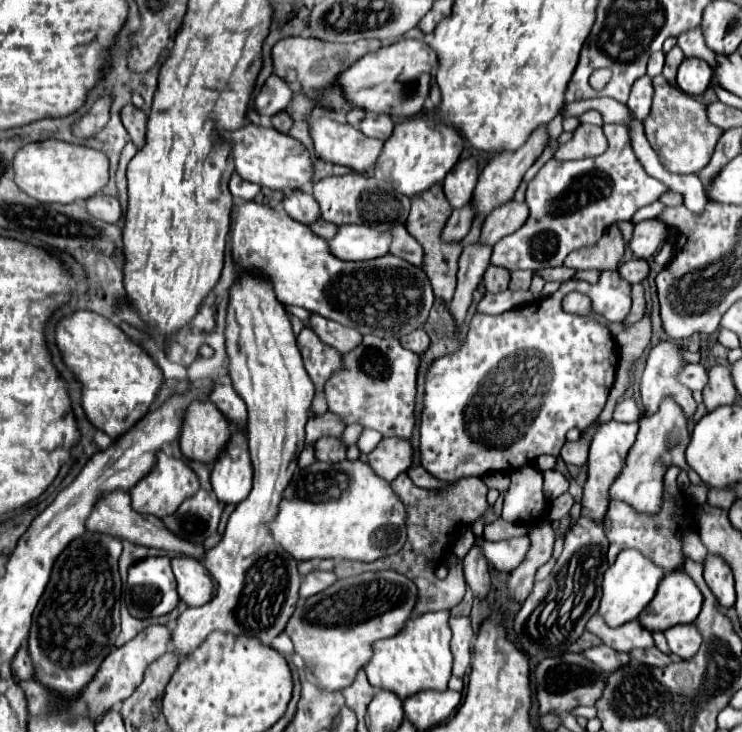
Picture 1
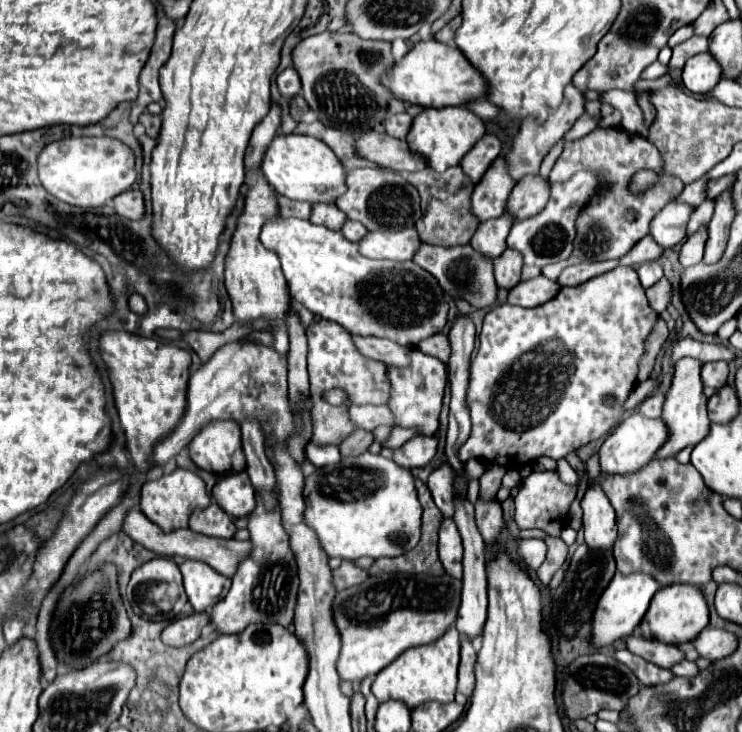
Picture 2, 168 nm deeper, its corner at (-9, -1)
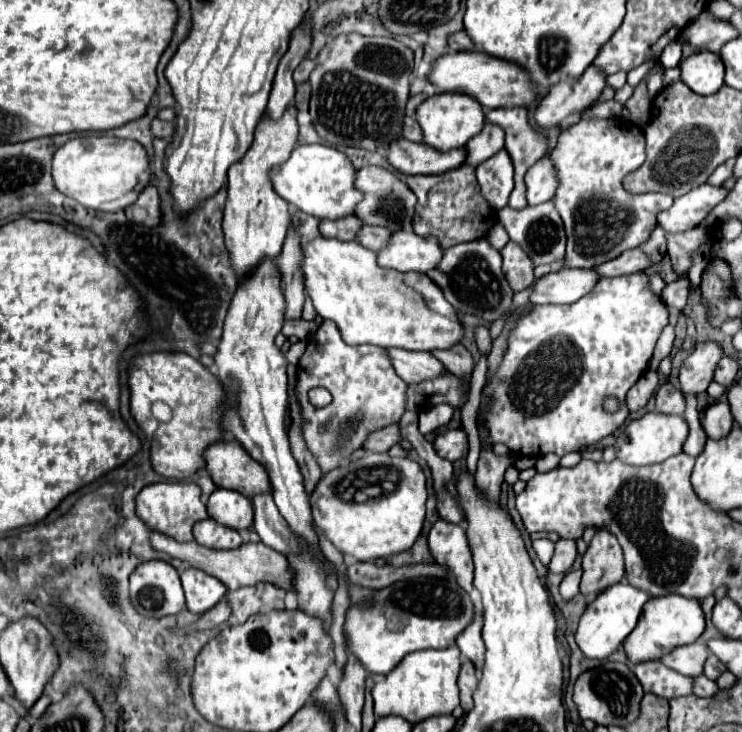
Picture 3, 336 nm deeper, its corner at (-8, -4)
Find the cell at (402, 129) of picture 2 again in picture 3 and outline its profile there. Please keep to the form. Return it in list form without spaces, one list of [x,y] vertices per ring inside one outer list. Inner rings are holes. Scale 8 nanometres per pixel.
[[[411,117],[405,119],[405,125],[403,125],[403,137],[409,139],[409,141],[423,141],[423,131],[419,127],[419,123]]]

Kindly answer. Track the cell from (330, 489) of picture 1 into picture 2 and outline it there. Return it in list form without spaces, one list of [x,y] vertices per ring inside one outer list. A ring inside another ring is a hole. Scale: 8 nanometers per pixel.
[[[364,452],[360,456],[342,458],[336,464],[316,468],[304,480],[304,502],[306,502],[304,524],[316,532],[322,550],[330,558],[342,560],[356,560],[360,556],[370,556],[374,560],[382,556],[392,558],[412,550],[420,540],[422,506],[416,496],[414,476],[410,470],[396,466],[390,458],[384,458],[380,454]]]

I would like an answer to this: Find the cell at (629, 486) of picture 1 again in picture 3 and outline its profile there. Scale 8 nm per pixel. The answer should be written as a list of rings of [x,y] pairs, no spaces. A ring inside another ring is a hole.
[[[703,341],[695,345],[695,351],[683,361],[681,367],[681,391],[687,393],[699,393],[709,387],[713,381],[715,367],[719,359],[723,357],[723,347],[717,341]]]

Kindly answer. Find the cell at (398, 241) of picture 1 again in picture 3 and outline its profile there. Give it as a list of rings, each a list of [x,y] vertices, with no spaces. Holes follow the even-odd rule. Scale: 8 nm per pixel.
[[[487,239],[461,243],[443,251],[443,259],[437,269],[427,273],[445,293],[445,299],[465,315],[475,315],[487,323],[503,319],[513,305],[513,289],[501,273],[499,251],[491,247]]]

